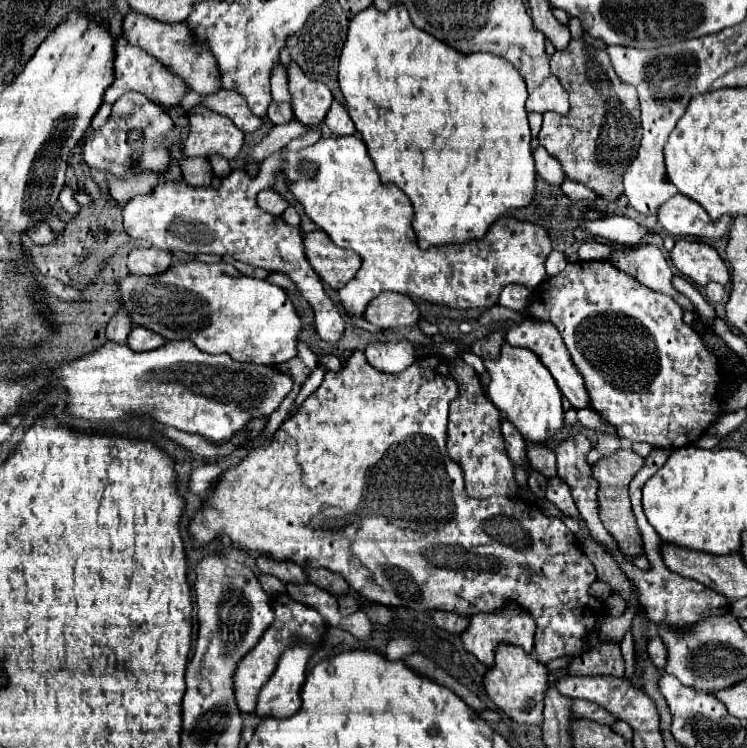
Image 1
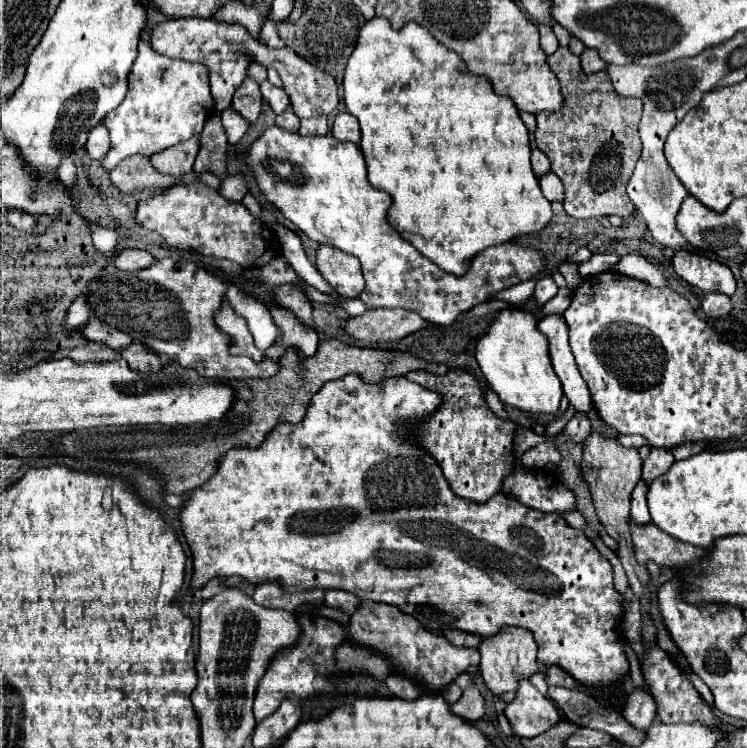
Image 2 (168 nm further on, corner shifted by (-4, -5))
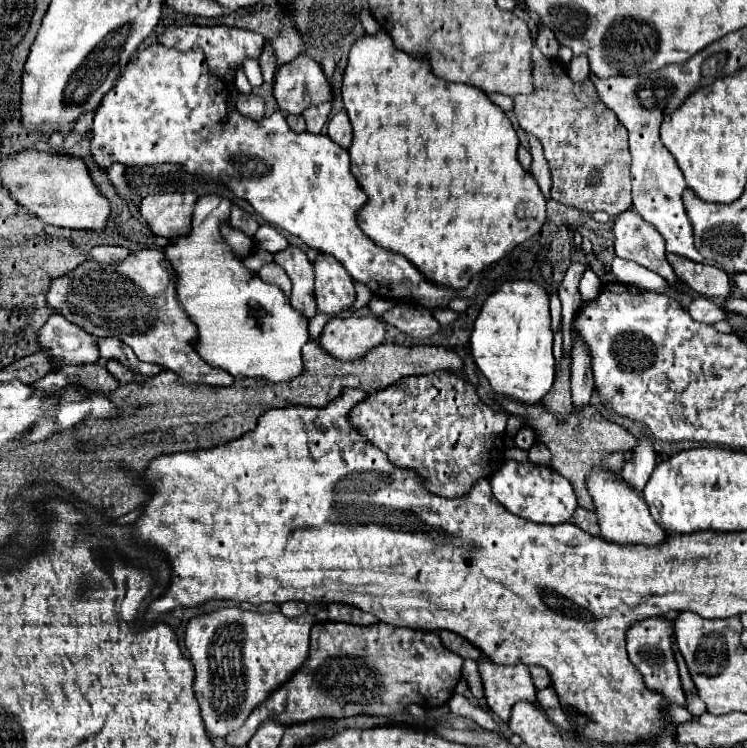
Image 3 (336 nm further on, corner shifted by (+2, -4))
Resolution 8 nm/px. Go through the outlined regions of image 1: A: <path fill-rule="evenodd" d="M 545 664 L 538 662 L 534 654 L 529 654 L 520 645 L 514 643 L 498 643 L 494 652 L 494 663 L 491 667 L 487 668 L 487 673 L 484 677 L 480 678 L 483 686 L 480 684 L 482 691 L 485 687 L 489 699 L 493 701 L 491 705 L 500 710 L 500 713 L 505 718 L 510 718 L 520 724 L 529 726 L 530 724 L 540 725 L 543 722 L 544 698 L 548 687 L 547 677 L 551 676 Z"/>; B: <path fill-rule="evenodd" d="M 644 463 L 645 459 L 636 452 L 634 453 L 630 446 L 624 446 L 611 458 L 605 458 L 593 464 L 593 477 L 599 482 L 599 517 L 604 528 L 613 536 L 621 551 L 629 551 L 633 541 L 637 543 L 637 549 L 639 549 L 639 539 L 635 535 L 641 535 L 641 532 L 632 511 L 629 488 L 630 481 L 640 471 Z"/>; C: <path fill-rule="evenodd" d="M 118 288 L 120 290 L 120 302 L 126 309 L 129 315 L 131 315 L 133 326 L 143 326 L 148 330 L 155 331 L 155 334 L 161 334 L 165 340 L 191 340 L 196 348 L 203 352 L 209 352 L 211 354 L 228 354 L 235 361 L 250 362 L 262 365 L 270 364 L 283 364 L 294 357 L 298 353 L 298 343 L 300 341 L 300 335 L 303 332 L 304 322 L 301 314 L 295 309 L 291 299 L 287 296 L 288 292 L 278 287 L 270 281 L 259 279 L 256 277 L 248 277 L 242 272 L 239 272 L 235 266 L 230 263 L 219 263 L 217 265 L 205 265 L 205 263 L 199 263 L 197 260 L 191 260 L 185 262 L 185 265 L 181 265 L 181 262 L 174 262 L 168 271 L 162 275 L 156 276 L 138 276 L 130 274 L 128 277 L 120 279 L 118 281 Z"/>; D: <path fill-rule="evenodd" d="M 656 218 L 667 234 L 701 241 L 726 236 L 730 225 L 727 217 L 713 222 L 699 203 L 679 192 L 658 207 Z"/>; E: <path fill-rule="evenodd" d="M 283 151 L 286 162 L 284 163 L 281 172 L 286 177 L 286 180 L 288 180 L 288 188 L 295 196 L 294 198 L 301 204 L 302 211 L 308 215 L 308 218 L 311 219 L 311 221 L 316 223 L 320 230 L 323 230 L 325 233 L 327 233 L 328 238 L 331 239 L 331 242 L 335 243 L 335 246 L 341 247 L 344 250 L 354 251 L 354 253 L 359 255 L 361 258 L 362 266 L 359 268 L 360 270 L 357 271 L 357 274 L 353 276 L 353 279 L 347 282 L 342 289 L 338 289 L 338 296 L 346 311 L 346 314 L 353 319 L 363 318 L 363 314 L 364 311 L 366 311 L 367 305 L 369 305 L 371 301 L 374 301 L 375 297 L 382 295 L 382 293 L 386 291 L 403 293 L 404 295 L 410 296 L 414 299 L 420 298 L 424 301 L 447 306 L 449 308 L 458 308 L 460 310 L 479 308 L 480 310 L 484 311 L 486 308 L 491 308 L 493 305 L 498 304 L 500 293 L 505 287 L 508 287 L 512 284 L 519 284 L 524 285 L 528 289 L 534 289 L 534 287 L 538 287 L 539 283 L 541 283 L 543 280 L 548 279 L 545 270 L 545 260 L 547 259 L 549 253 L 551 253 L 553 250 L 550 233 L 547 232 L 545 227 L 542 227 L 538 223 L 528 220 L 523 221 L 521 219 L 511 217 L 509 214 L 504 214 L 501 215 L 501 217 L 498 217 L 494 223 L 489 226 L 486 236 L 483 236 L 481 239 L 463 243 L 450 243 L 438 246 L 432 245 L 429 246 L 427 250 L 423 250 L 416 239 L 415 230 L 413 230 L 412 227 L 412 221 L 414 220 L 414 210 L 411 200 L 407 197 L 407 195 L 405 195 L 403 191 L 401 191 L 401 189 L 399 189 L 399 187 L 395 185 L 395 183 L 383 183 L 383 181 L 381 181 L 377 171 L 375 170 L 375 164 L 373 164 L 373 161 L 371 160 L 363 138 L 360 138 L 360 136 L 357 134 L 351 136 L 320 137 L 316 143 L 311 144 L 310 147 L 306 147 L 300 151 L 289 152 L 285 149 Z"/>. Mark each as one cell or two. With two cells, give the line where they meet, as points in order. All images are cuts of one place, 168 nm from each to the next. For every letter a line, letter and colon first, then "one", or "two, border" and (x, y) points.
A: one
B: one
C: one
D: one
E: one

